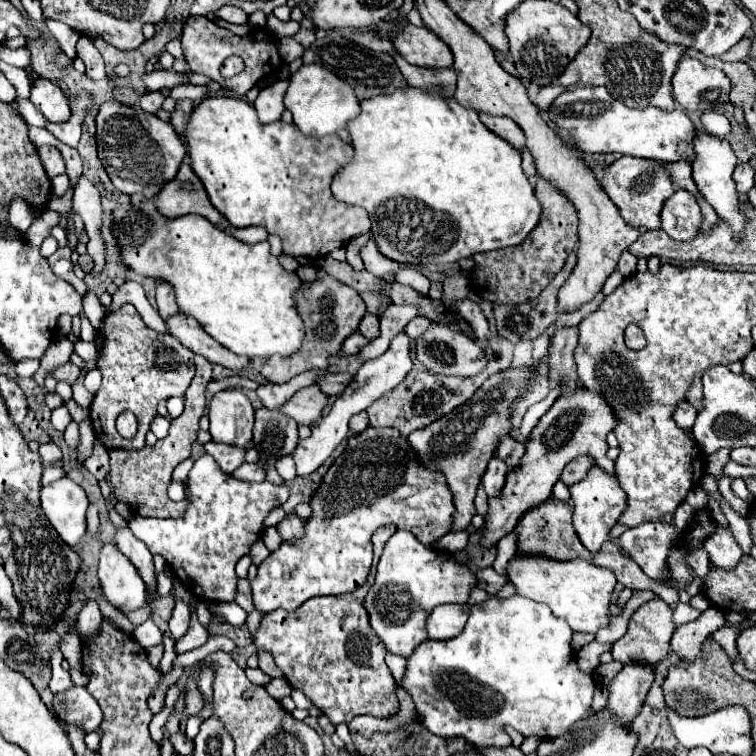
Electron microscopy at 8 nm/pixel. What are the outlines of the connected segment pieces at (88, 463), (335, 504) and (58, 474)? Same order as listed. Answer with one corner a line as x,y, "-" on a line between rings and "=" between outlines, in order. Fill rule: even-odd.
95,441
93,445
93,455
89,459
85,459
85,467
89,469
91,475
95,475
95,479
105,479
109,473
109,451
105,447
101,447
101,443
=
367,427
355,437
349,437
347,449
333,461
331,469
323,477
321,487
313,495
311,507
313,515
305,523
305,537
295,541
293,545
283,543
277,551
273,551
259,565
257,577
251,581
255,609
263,615
275,609
295,611
311,597
341,595
361,587
367,581
373,559
371,535
385,523
393,523
397,529
411,531
423,545
431,547
439,537
449,533
449,525
453,521
453,497
445,487
445,479
441,479
439,473
425,471
425,467
415,461
413,449
405,441
405,437
397,435
397,431
373,427
=
43,465
43,477
41,477
41,487
61,479
61,477
67,477
67,473
63,471
63,467
55,467
55,465

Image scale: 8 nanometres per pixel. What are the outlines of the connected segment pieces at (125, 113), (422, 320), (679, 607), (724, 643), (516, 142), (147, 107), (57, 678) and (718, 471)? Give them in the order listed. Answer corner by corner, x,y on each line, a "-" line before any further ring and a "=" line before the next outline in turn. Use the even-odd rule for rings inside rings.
115,99
99,107
95,125
99,159
115,189
125,195
141,193
151,199
153,195
157,195
157,191
161,191
165,183
169,183
169,179
173,179
187,155
187,147
175,133
171,123
161,121
157,115
135,115
127,105
-
121,141
125,143
121,145
=
417,317
417,319
409,321
409,325
405,327
405,331
407,331
407,335
409,335
411,339
419,339
431,325
433,325
431,319
427,319
427,317
=
679,602
674,607
673,620
676,625
681,625
695,620
701,612
691,607
689,604
=
729,627
719,629
719,631
715,631
715,633
713,633
713,639
715,639
721,647
725,647
725,651
729,653
729,657
731,657
731,659
735,657
735,653
737,653
737,645
735,645
737,633
735,633
735,631
731,631
=
483,113
479,115
479,119
483,121
483,125
487,125
495,135
503,137
505,141
509,141
513,147
521,149
525,145
525,135
521,131
521,127
517,127
517,123
509,117
497,117
497,115
489,115
=
155,91
155,93
145,93
145,95
141,97
141,101
139,101
139,107
141,107
143,111
147,111
147,113
157,113
157,111
161,109
163,101
165,101
165,97
163,97
159,91
=
57,651
51,655
51,667
53,667
53,677
51,677
48,687
40,693
41,700
47,706
49,712
54,714
52,701
54,696
61,691
67,691
71,687
75,687
75,683
71,681
69,673
61,669
61,661
63,661
63,655
=
723,447
723,449
715,451
713,455
709,455
707,457
707,473
715,475
719,479
723,475
723,465
729,461
729,453
731,453
731,449

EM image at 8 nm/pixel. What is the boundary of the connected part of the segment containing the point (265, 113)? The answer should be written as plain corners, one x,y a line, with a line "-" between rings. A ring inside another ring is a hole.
279,79
259,91
259,97
255,99
253,105
263,123
273,123
273,121
281,119
281,113
285,111
283,97
287,91
287,83
289,83
287,79

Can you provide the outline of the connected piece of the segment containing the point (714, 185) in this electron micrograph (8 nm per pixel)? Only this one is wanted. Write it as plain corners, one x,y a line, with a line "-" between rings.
697,131
697,143
695,143
695,153
697,159
693,163
693,181
701,193
701,197
715,209
715,213
729,225
729,229
733,231
733,235
737,237
737,241
741,241
745,237
745,227
749,223
747,215
739,209
739,195
735,189
735,181
733,181
733,169
737,165
737,159
729,147
727,141
713,137
713,135
705,135
701,131

